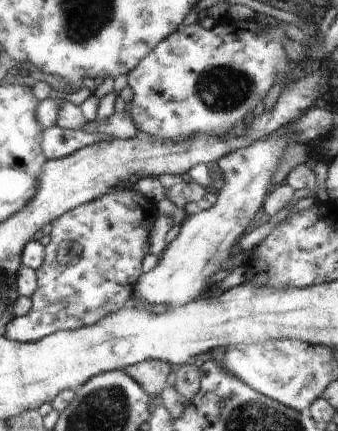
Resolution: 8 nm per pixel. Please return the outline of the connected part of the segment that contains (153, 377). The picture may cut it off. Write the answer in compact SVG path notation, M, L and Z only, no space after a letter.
M159 359L146 360L123 370L143 387L143 390L152 398L163 392L168 385L167 376L174 369L168 362Z

